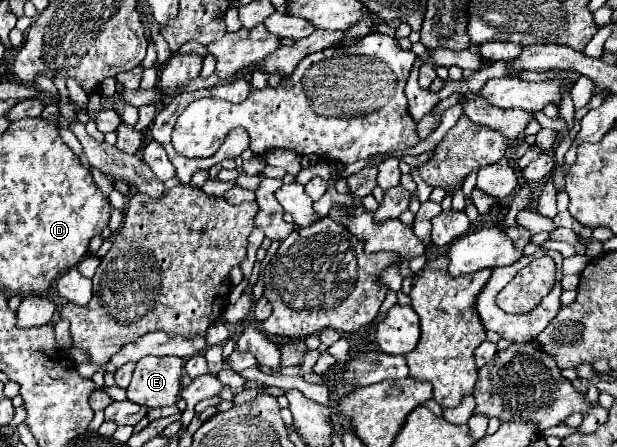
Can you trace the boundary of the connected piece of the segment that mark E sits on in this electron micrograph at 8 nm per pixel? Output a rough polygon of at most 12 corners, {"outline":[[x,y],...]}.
{"outline":[[144,357],[126,395],[144,407],[174,405],[180,357]]}

